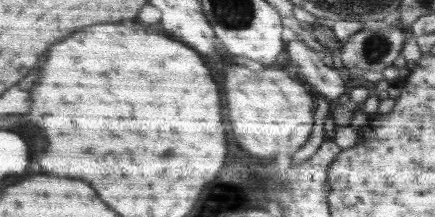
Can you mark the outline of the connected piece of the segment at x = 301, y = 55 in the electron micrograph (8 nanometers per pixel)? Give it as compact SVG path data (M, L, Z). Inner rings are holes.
M293 36L287 42L287 49L284 61L288 61L292 66L298 66L304 81L321 96L333 100L346 93L339 72L335 68L326 66L322 56L303 41Z

